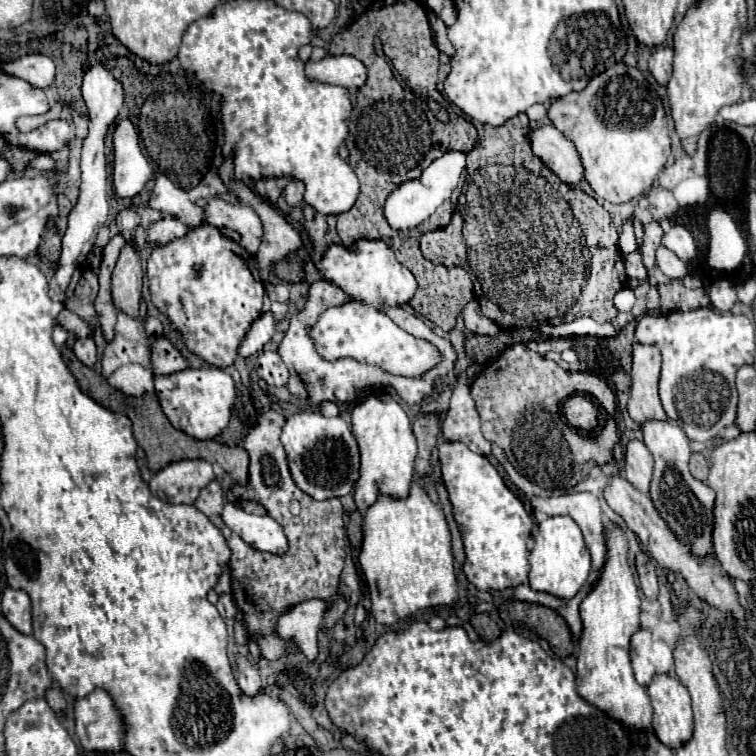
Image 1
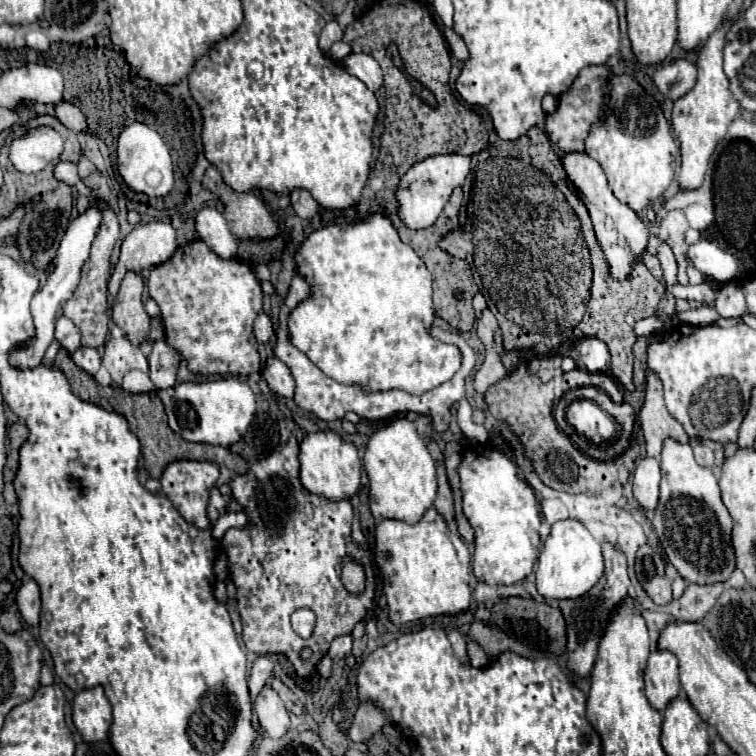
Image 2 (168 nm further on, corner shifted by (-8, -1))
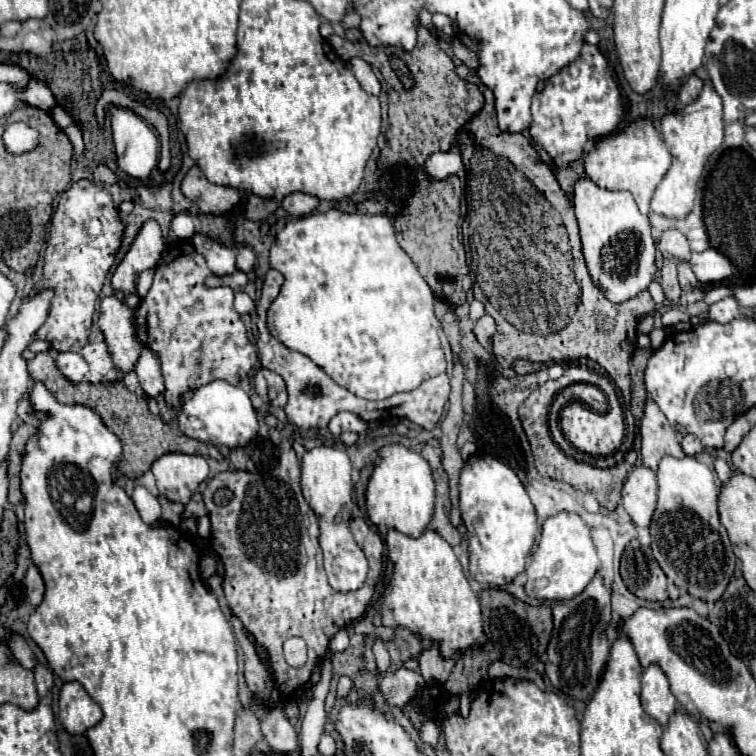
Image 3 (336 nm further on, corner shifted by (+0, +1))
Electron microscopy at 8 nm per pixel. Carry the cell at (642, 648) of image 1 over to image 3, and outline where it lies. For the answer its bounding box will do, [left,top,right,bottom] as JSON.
[642,666,676,726]

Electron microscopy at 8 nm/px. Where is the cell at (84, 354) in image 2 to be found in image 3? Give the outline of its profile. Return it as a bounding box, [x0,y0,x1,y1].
[56,352,88,382]

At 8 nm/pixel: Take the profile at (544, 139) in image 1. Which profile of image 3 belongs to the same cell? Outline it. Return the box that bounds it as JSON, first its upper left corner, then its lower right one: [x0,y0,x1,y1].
[574,178,656,304]

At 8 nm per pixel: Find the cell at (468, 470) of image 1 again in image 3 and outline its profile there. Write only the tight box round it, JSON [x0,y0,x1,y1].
[460,456,538,588]

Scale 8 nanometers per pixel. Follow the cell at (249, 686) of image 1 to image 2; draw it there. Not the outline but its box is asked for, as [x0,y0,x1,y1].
[254,684,290,740]

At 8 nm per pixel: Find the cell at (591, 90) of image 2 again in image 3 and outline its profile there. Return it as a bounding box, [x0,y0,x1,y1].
[530,44,624,168]

